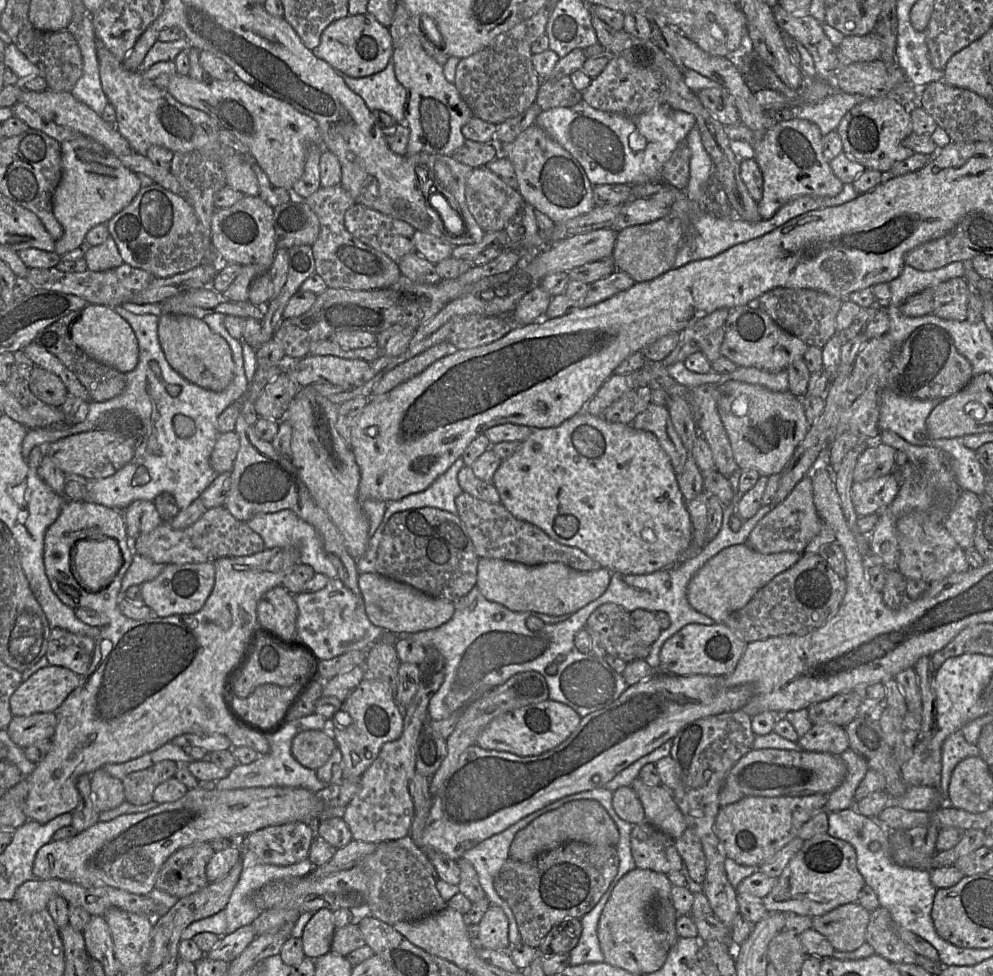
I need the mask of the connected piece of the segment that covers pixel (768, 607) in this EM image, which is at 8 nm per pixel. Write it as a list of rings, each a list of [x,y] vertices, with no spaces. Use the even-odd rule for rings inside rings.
[[[803,552],[789,569],[775,576],[739,610],[724,621],[746,643],[784,635],[804,635],[824,624],[837,611],[846,591],[845,579],[833,571],[817,553]]]

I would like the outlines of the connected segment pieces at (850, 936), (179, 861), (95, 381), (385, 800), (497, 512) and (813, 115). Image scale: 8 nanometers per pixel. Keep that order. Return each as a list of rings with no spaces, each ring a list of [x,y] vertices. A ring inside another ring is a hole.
[[[857,902],[842,905],[813,918],[813,929],[826,937],[839,952],[850,952],[866,942],[870,911]]]
[[[209,842],[195,843],[177,850],[162,865],[154,888],[178,899],[200,891],[209,884],[206,865],[213,853]]]
[[[71,312],[53,324],[41,330],[33,342],[44,347],[57,356],[62,363],[72,371],[86,388],[92,402],[104,402],[120,395],[126,386],[126,375],[110,366],[104,365],[78,348],[71,340],[69,328],[71,323],[79,316],[78,312]]]
[[[426,648],[426,656],[419,665],[419,684],[410,705],[404,711],[401,736],[385,743],[376,759],[361,775],[358,792],[345,807],[343,819],[348,825],[352,839],[363,842],[394,841],[407,836],[414,816],[414,804],[409,792],[409,781],[424,776],[416,771],[416,743],[422,724],[428,717],[428,702],[445,678],[445,660],[435,648]]]
[[[462,492],[455,503],[457,516],[465,525],[479,558],[508,560],[528,566],[559,562],[578,571],[602,568],[582,550],[556,542],[537,526],[515,518],[501,504],[490,504],[466,492]]]
[[[837,92],[813,104],[793,107],[796,117],[815,124],[822,136],[836,131],[839,123],[852,108],[860,104],[864,97]]]

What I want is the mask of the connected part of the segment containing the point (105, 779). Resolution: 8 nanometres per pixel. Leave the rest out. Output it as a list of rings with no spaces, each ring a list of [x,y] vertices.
[[[103,768],[90,774],[93,802],[98,811],[108,811],[125,801],[122,781],[112,777]]]

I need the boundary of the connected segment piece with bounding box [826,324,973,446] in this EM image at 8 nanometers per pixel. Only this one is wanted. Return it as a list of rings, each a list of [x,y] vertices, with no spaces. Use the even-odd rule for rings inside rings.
[[[933,324],[922,325],[916,328],[906,339],[902,341],[893,340],[891,337],[887,336],[887,333],[880,337],[869,339],[866,341],[866,343],[864,344],[864,346],[861,348],[861,350],[856,356],[856,359],[854,361],[853,368],[852,368],[852,371],[849,377],[848,387],[846,390],[845,408],[842,410],[839,416],[838,423],[836,424],[833,430],[833,433],[831,434],[831,437],[828,440],[826,446],[829,444],[831,439],[836,434],[840,434],[844,432],[856,435],[857,437],[860,438],[860,440],[870,441],[870,440],[876,439],[879,433],[878,420],[879,420],[879,412],[880,412],[881,394],[885,390],[891,390],[895,394],[902,396],[902,397],[907,397],[907,398],[922,399],[922,400],[926,400],[926,399],[944,400],[952,396],[954,393],[963,389],[969,383],[972,377],[973,377],[973,372],[972,372],[972,366],[970,362],[958,352],[950,335],[944,329],[940,328],[939,326],[936,326]]]

